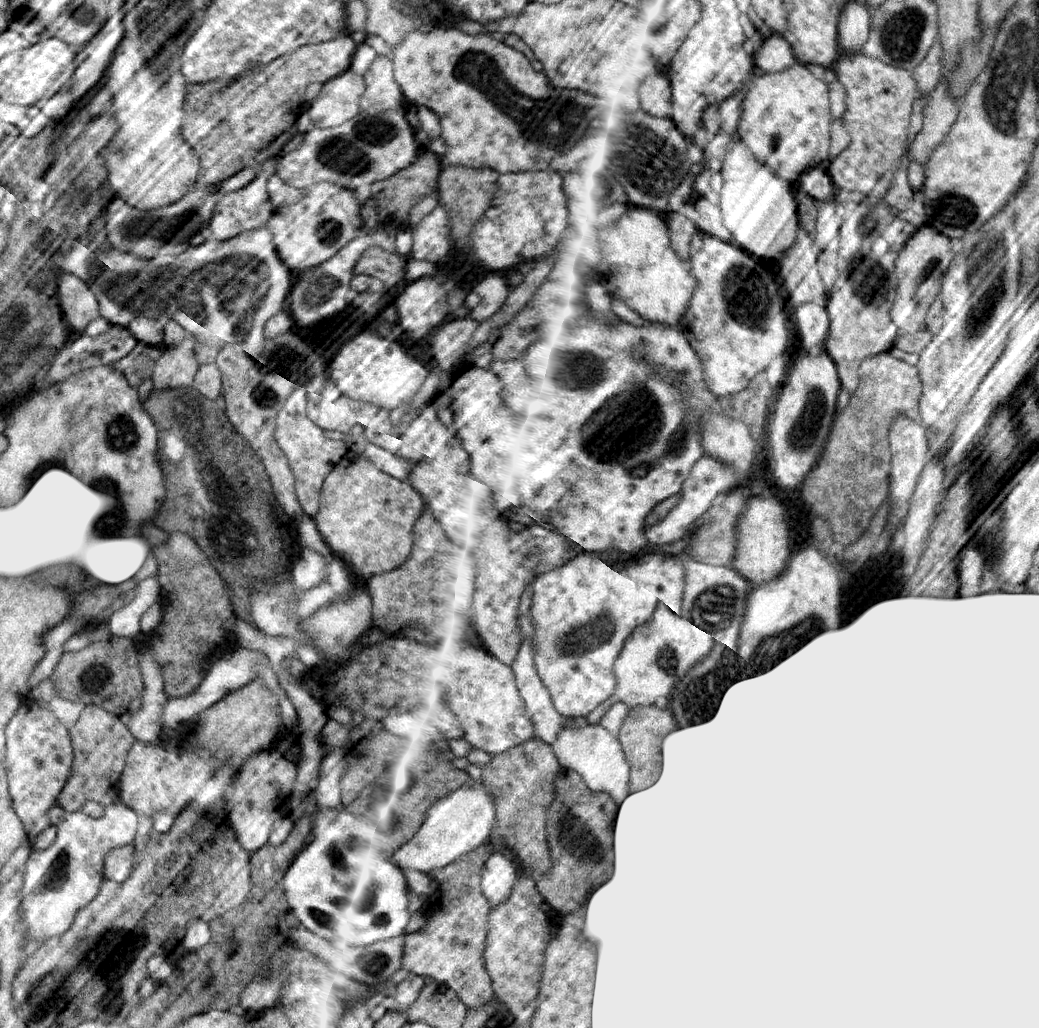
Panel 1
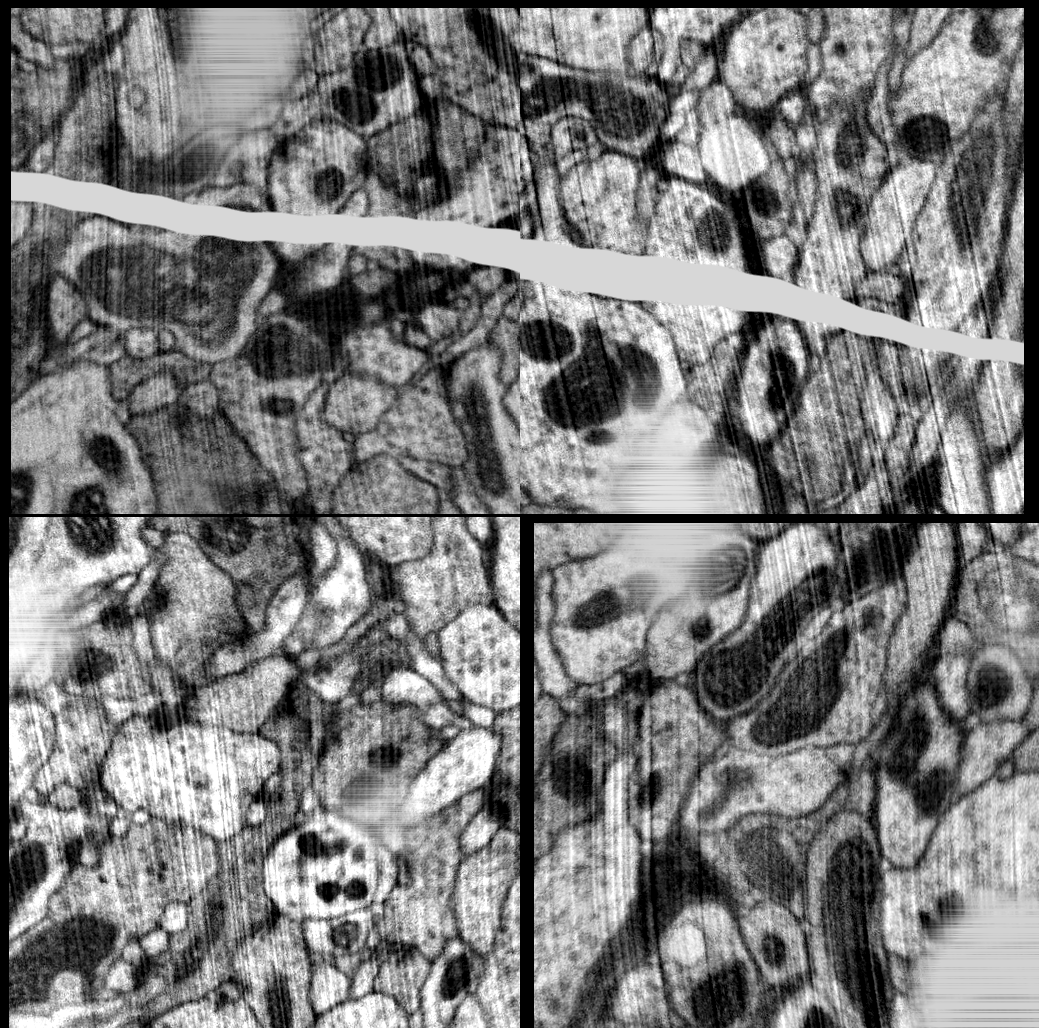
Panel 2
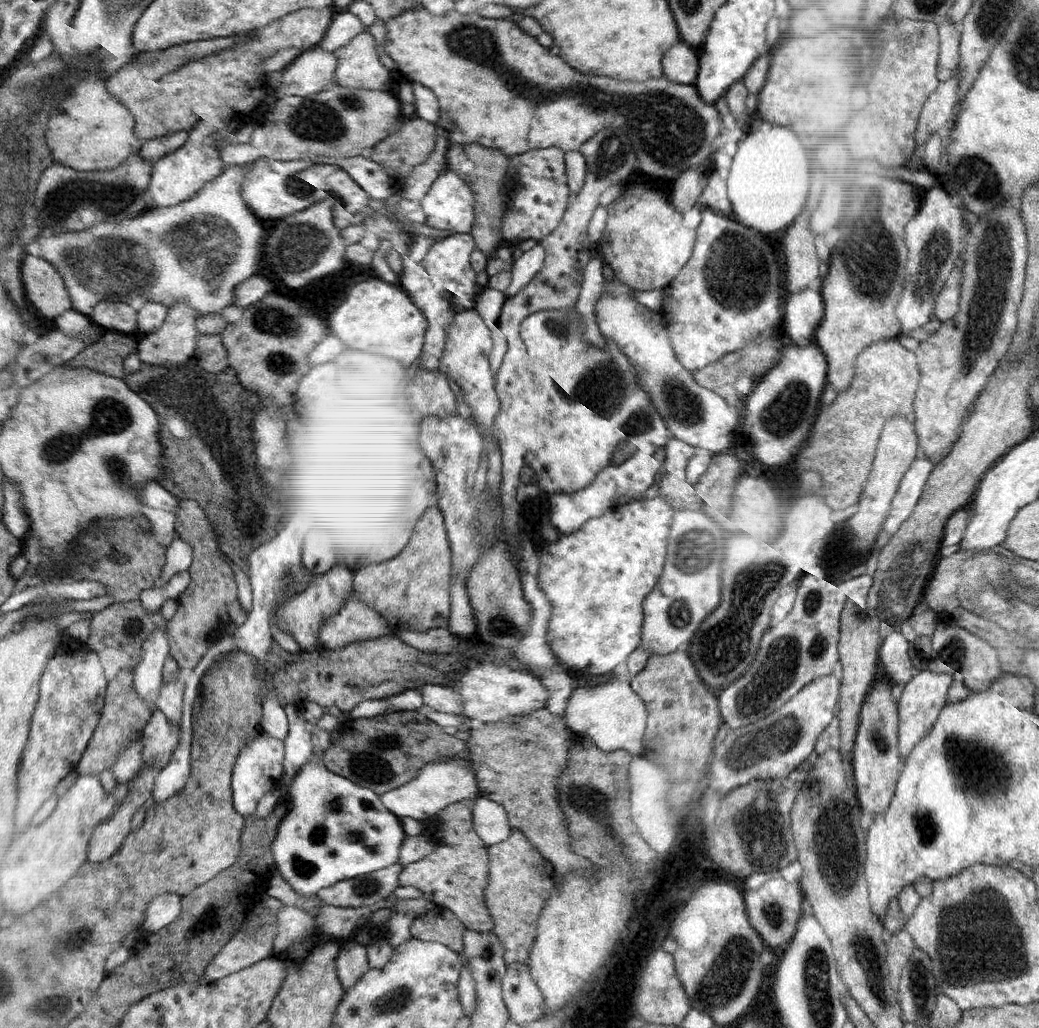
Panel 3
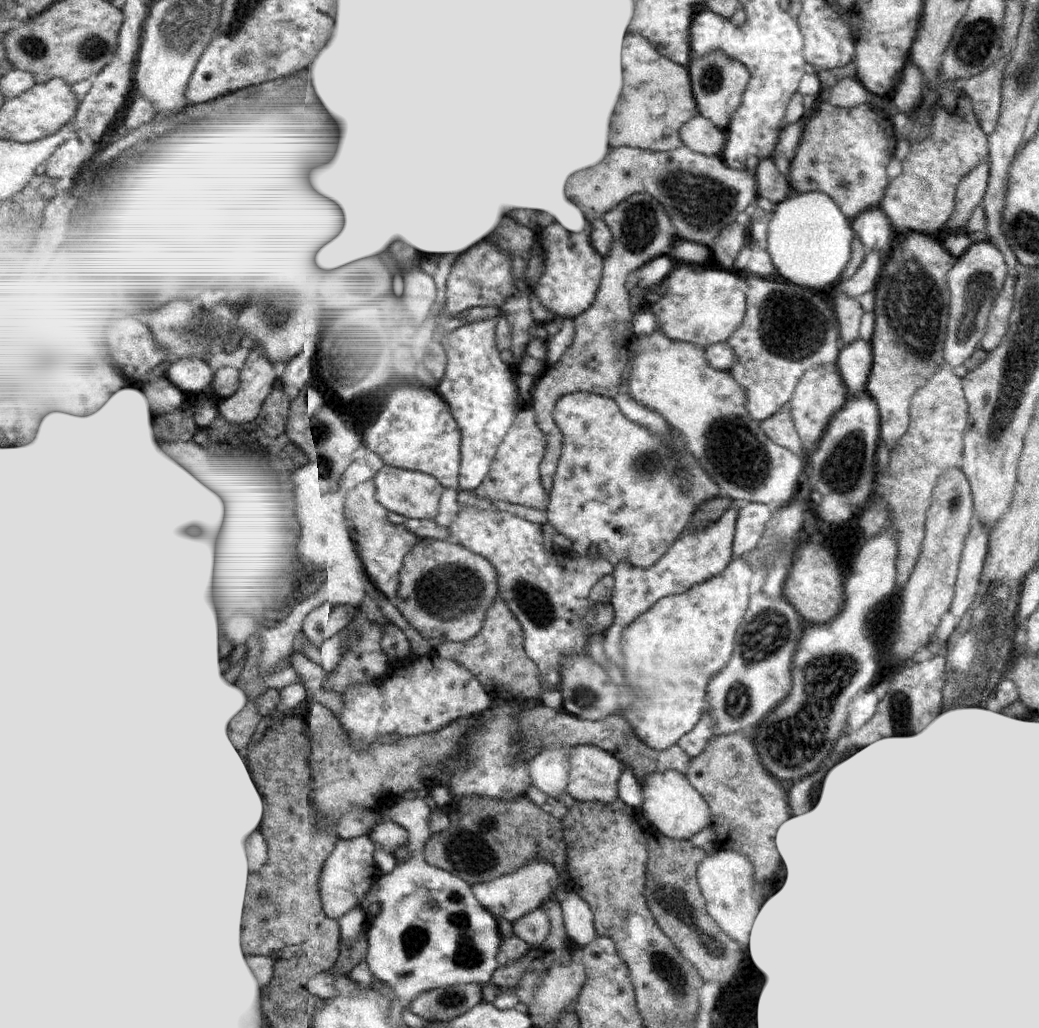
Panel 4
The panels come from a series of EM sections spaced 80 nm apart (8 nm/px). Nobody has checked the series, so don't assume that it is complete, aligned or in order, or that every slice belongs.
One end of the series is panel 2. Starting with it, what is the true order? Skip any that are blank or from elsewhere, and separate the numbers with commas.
2, 1, 3, 4

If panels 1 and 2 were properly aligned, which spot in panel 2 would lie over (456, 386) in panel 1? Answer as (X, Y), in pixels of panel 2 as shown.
(457, 369)

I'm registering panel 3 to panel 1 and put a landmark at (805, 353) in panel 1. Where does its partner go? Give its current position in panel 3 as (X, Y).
(787, 334)

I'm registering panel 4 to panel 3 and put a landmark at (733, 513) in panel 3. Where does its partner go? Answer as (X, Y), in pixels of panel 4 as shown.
(784, 576)

